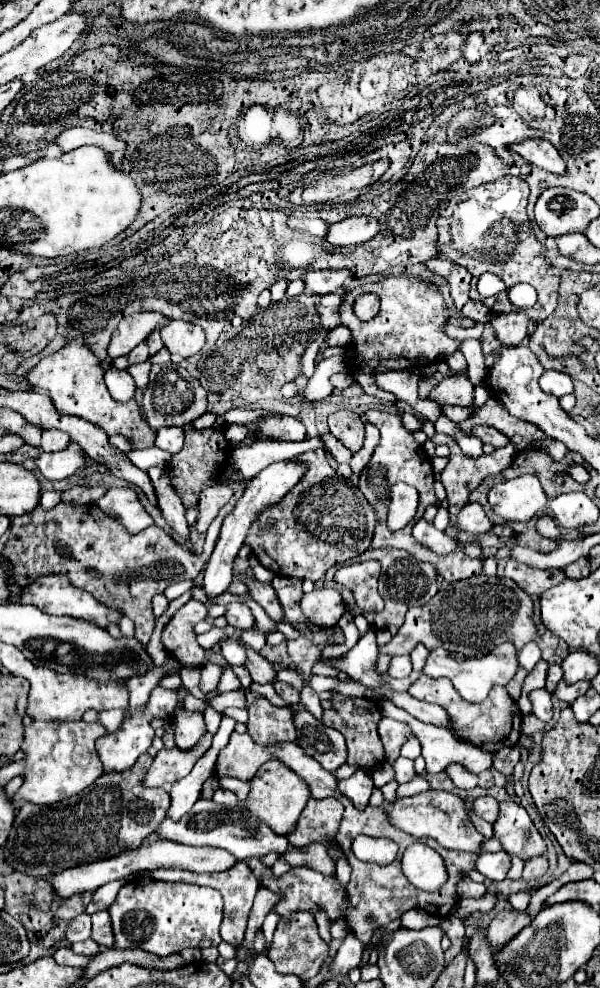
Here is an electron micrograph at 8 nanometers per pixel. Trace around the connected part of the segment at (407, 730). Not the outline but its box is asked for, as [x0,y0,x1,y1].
[379,718,413,762]

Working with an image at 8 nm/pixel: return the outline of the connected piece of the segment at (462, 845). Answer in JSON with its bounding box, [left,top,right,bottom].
[383,790,485,852]

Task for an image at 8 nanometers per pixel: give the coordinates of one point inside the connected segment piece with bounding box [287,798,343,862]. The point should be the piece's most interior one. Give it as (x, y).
(319, 822)

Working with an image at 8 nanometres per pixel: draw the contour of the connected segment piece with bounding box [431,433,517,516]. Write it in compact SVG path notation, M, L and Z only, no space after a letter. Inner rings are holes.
M436 433L431 440L437 445L447 445L451 451L451 456L449 456L451 460L449 460L449 464L445 466L445 470L441 472L439 480L441 480L441 484L443 484L445 490L447 490L449 512L451 512L453 516L457 516L457 512L467 504L467 496L477 488L477 484L479 484L485 476L489 476L489 474L499 474L499 472L503 472L505 468L509 468L511 462L513 462L513 458L515 458L515 454L517 454L515 444L509 442L507 446L497 448L497 450L493 450L491 454L483 454L481 458L469 458L469 456L465 456L465 454L461 452L461 448L455 444L455 440L450 436Z

